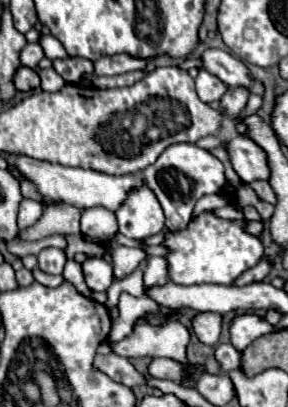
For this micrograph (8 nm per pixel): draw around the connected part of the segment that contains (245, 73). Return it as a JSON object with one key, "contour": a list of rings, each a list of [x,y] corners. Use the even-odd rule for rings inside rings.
{"contour":[[[205,49],[205,53],[201,55],[201,61],[203,61],[203,69],[217,75],[227,87],[231,87],[231,85],[249,87],[253,83],[247,65],[239,57],[227,53],[227,51]]]}

